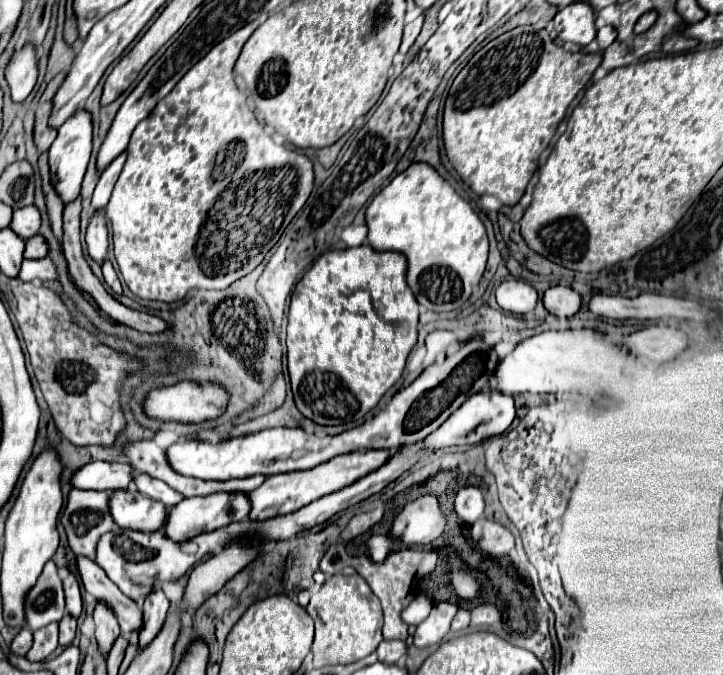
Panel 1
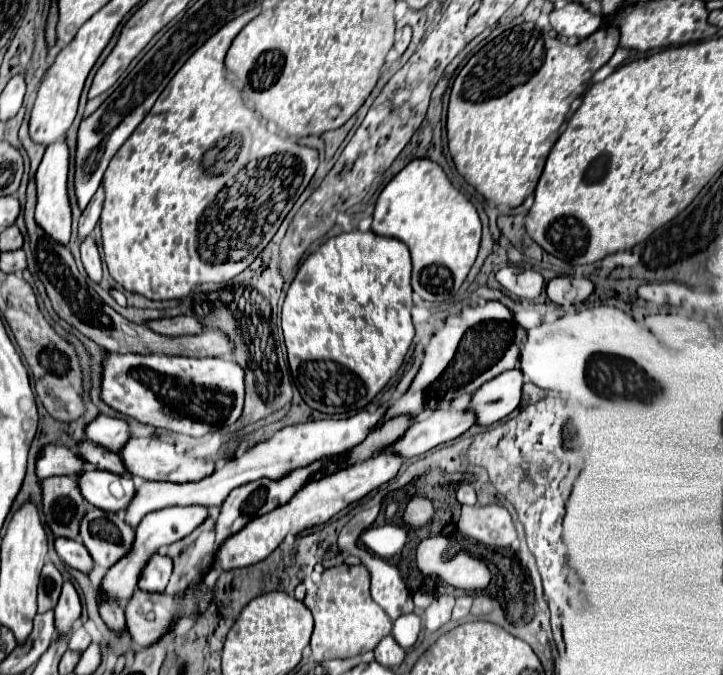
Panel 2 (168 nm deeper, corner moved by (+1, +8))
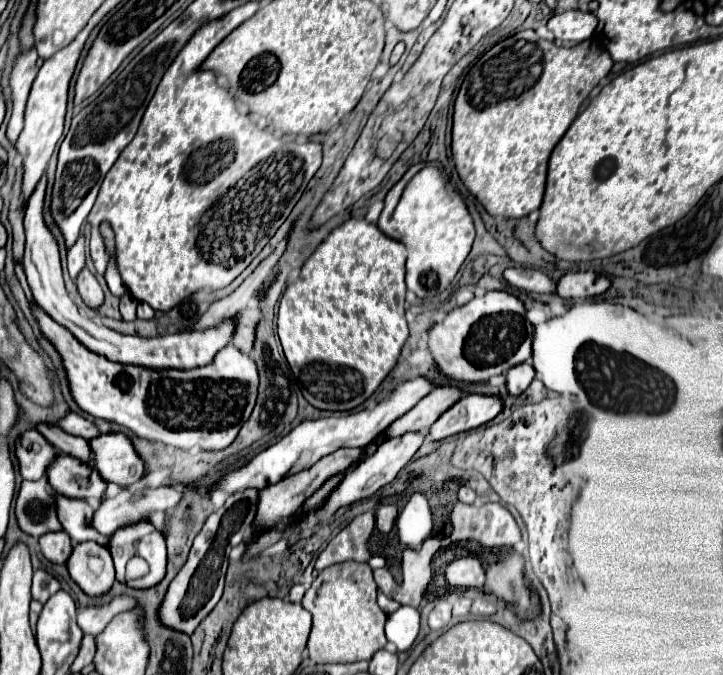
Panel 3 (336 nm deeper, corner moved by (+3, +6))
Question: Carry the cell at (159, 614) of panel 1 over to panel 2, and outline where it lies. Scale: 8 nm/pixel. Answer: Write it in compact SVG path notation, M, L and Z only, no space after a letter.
M155 554L139 578L139 588L145 592L165 592L171 578L171 560L167 556Z

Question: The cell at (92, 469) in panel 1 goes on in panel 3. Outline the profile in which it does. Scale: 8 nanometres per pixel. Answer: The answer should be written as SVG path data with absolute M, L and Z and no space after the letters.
M37 430L23 432L15 444L15 458L19 462L19 474L23 480L43 478L43 468L51 464L51 456L55 456L55 448L47 444Z

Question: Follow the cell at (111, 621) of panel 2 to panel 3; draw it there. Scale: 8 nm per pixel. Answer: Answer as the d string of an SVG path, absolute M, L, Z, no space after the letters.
M91 540L75 544L65 566L69 570L69 576L89 596L105 594L115 582L111 554L105 546Z

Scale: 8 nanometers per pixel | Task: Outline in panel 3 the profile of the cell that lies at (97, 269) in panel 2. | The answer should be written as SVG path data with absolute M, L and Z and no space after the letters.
M87 268L79 274L79 278L77 278L75 284L77 284L79 296L83 298L83 302L85 302L89 308L97 310L97 308L103 304L103 290L101 290L99 282L95 280L95 276L93 276Z

